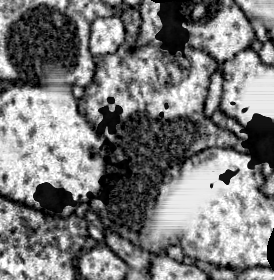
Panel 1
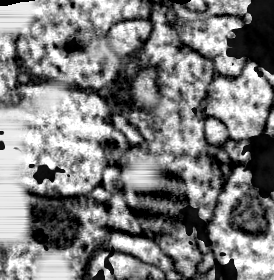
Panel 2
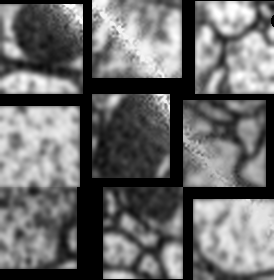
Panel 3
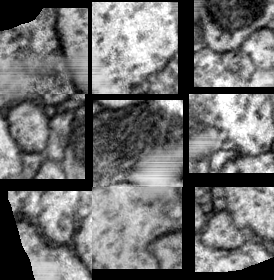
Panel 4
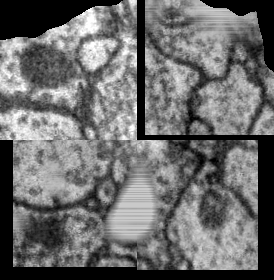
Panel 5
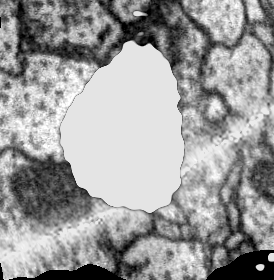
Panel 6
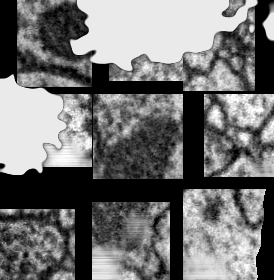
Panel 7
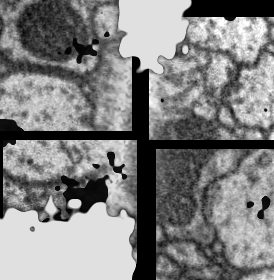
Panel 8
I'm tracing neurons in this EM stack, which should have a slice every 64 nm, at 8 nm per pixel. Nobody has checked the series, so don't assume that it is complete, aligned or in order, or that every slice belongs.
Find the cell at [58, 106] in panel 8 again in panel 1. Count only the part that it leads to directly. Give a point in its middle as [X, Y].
[40, 153]

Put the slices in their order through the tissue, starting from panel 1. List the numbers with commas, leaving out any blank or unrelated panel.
1, 3, 4, 8, 7, 5, 2, 6

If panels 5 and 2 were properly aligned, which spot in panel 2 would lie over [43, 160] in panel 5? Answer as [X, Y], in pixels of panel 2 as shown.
[52, 150]

